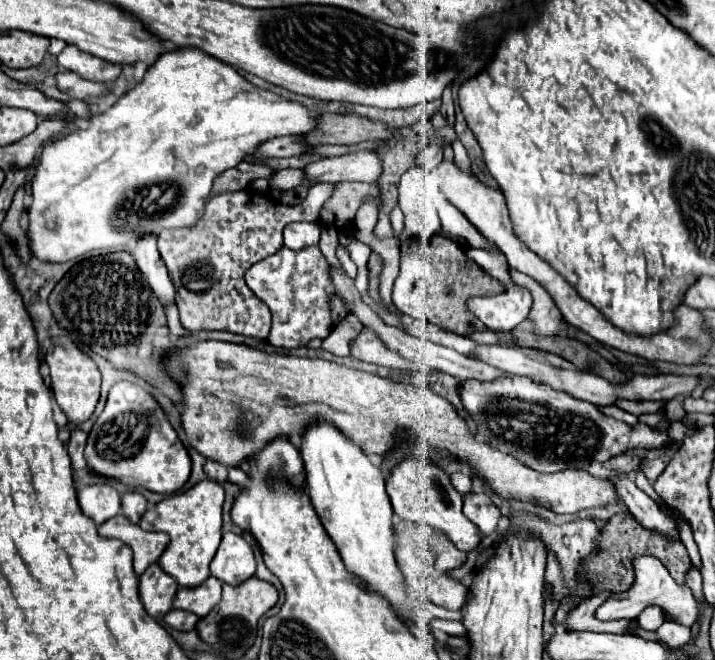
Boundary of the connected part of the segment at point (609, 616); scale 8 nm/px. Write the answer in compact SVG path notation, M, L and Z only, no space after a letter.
M635 556L633 558L633 570L635 570L635 582L633 586L623 594L615 594L609 600L605 600L597 610L595 618L599 620L619 620L619 618L637 618L649 604L657 604L663 610L671 612L675 616L675 622L681 622L685 626L693 626L697 618L697 604L695 598L689 590L687 584L677 584L671 576L669 570L665 570L657 558L653 556Z

